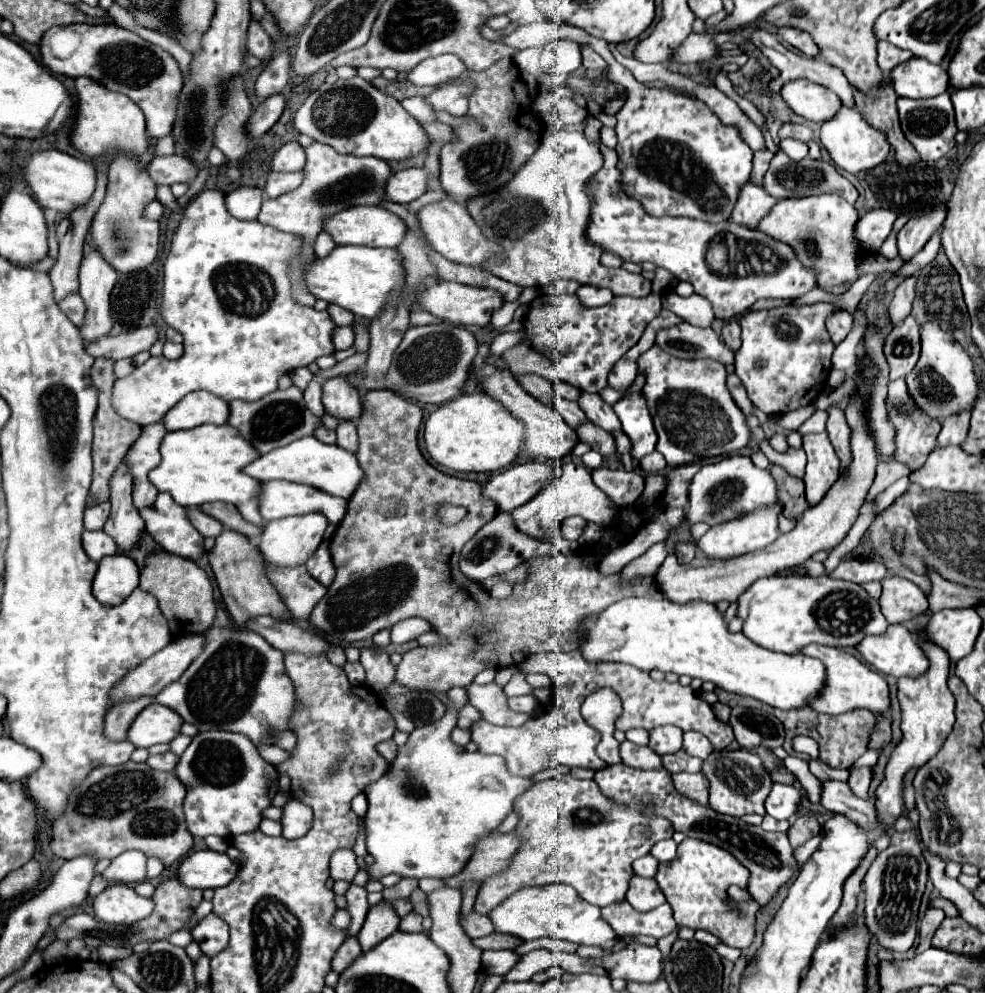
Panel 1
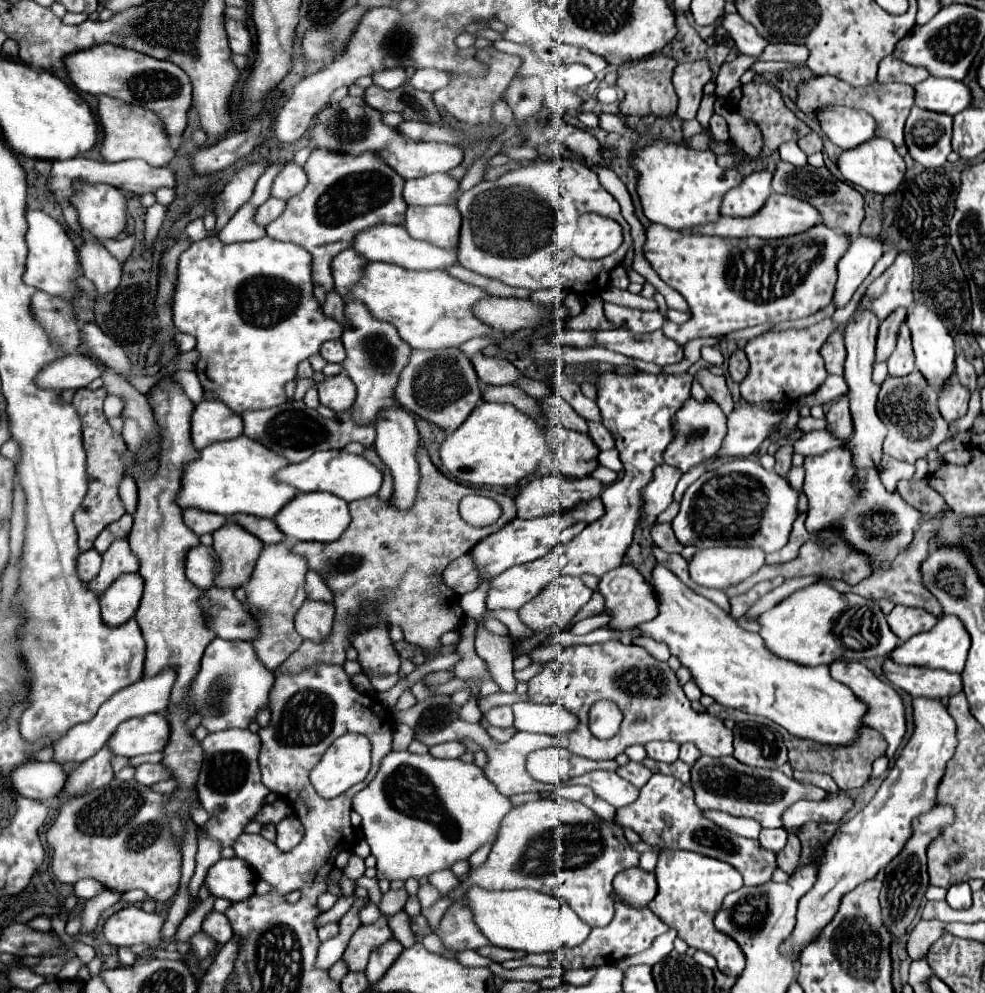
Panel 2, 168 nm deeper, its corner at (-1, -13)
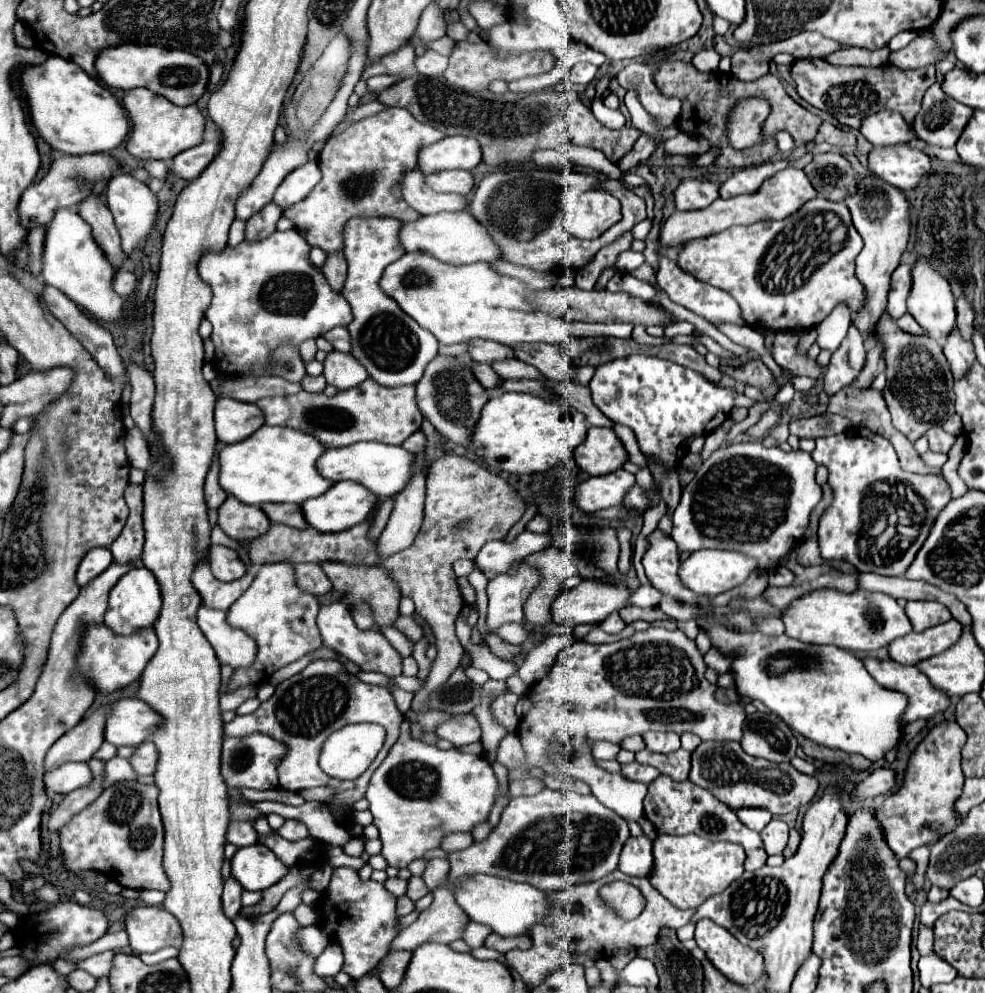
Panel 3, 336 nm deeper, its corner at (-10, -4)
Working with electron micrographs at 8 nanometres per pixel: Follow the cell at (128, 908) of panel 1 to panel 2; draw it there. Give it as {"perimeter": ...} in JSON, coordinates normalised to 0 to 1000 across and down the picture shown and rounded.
{"perimeter":[[[126,913],[118,917],[106,930],[106,944],[116,954],[134,954],[150,950],[152,954],[162,952],[162,936],[166,925],[160,919],[148,919],[142,913]]]}

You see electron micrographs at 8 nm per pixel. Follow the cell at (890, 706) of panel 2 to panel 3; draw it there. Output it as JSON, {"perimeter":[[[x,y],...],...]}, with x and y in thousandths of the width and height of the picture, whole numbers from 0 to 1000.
{"perimeter":[[[884,661],[878,663],[876,667],[878,667],[878,673],[882,675],[882,679],[884,679],[894,691],[898,691],[898,693],[903,693],[903,695],[917,697],[917,699],[923,701],[923,711],[921,711],[919,723],[917,723],[919,729],[923,729],[923,727],[927,727],[927,725],[933,725],[933,723],[947,723],[949,719],[959,717],[959,715],[963,713],[963,709],[965,709],[963,701],[961,701],[957,695],[951,695],[951,693],[943,687],[943,683],[941,683],[931,671],[917,671],[917,669],[911,669],[911,667],[907,667],[907,665],[894,665],[894,667],[892,667],[890,663],[884,663]]]}

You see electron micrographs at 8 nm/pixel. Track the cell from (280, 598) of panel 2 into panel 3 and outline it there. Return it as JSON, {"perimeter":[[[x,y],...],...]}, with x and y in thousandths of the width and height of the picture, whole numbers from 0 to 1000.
{"perimeter":[[[279,566],[265,570],[257,588],[241,606],[237,606],[230,616],[232,630],[251,636],[261,647],[259,667],[251,673],[241,673],[237,677],[230,689],[230,697],[253,689],[267,689],[285,671],[291,671],[293,667],[299,667],[310,659],[322,655],[326,651],[326,638],[320,626],[322,616],[322,602],[302,592],[295,566]]]}

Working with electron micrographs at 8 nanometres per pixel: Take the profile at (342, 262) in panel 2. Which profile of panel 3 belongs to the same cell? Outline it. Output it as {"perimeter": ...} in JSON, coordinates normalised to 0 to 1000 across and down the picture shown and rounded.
{"perimeter":[[[356,220],[348,230],[348,256],[354,272],[346,296],[358,310],[358,324],[352,328],[356,336],[356,356],[371,369],[379,383],[395,391],[425,385],[446,350],[444,340],[419,324],[419,320],[385,290],[389,272],[411,256],[411,250],[405,246],[407,228],[401,220]]]}

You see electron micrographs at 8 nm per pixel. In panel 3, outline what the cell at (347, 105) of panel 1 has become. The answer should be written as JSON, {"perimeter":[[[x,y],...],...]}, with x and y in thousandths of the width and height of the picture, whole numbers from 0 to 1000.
{"perimeter":[[[454,137],[440,147],[425,153],[425,171],[429,175],[442,175],[448,171],[480,171],[488,163],[488,147],[482,139]]]}

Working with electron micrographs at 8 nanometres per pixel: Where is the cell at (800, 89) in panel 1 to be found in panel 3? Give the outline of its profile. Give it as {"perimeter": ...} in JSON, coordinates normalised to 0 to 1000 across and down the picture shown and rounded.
{"perimeter":[[[896,111],[896,113],[890,113],[882,119],[878,119],[874,133],[886,147],[915,145],[915,143],[923,143],[931,137],[927,127],[923,123],[919,123],[919,119],[905,111]]]}

